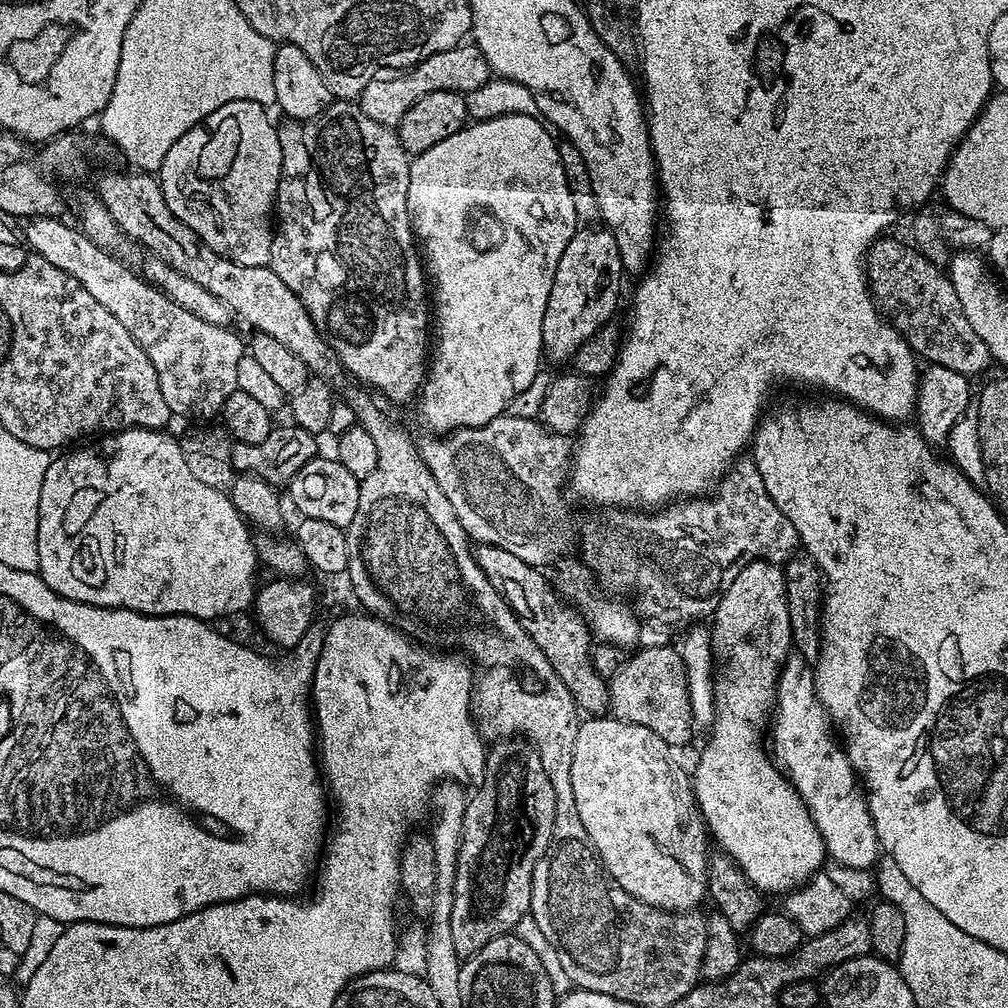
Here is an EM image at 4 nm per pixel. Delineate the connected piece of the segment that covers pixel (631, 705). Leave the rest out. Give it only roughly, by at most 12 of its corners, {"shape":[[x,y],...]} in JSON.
{"shape":[[656,644],[607,681],[610,712],[673,749],[692,736],[686,668]]}

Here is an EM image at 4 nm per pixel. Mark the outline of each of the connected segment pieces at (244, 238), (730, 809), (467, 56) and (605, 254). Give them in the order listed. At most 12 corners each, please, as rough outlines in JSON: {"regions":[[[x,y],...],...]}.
{"regions":[[[231,100],[162,162],[166,206],[210,250],[265,266],[282,146]],[[748,563],[710,620],[716,714],[691,777],[756,891],[825,867],[760,741],[794,646],[783,569]],[[475,43],[372,79],[358,103],[395,129],[438,90],[467,94],[490,69]],[[584,226],[558,258],[542,318],[547,359],[571,361],[613,319],[618,242]]]}

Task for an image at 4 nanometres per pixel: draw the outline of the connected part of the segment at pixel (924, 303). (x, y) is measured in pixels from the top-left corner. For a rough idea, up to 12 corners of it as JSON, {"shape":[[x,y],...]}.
{"shape":[[911,243],[866,257],[881,316],[921,361],[993,363],[952,279]]}

